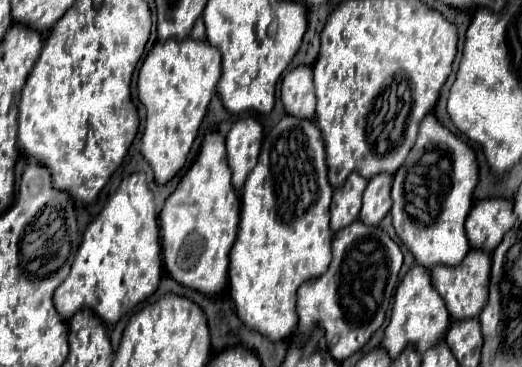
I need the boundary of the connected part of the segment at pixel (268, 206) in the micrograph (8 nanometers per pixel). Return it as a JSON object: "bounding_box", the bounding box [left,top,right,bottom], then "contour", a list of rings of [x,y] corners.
{"bounding_box":[230,116,332,342],"contour":[[[284,116],[264,138],[258,164],[248,174],[242,190],[242,214],[238,236],[230,260],[230,296],[236,304],[238,318],[254,332],[260,332],[272,342],[286,340],[294,334],[298,324],[296,290],[302,282],[318,278],[332,260],[332,232],[330,232],[330,198],[328,168],[324,154],[324,140],[312,120]]]}

